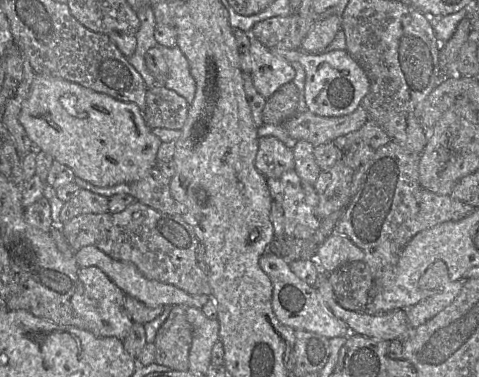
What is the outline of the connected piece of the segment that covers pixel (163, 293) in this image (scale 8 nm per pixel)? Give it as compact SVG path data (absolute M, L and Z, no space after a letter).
M84 246L74 252L79 268L94 266L100 269L124 294L129 295L148 307L187 305L190 295L183 290L166 283L146 278L137 267L128 261L119 261L109 257L95 246Z

